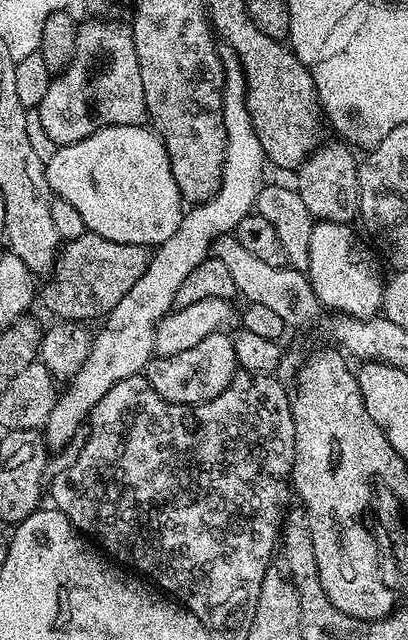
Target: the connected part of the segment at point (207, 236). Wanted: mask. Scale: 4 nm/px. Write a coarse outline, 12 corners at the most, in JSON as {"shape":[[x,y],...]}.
{"shape":[[227,46],[221,188],[104,317],[43,429],[65,448],[99,398],[144,373],[155,329],[211,242],[257,207],[267,161]]}

